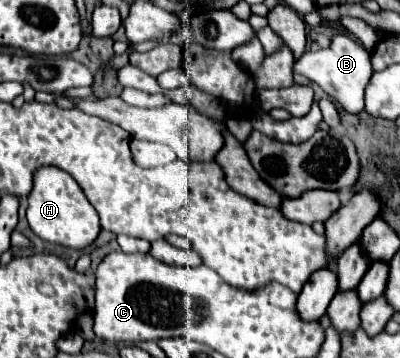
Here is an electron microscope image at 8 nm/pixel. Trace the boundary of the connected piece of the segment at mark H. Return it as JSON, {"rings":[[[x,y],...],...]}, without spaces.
{"rings":[[[46,165],[38,167],[34,171],[34,187],[28,195],[28,223],[30,229],[52,243],[72,247],[72,249],[84,249],[90,245],[98,233],[100,233],[100,221],[96,209],[90,205],[86,195],[82,193],[80,185],[70,179],[70,175],[58,167]]]}

